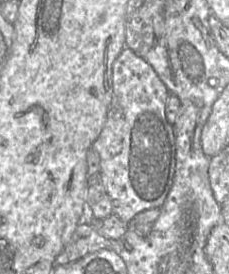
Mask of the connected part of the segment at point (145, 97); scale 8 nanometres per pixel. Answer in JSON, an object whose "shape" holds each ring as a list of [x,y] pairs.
{"shape":[[[126,47],[112,67],[112,99],[106,122],[92,144],[100,158],[100,170],[105,192],[112,202],[112,212],[125,223],[144,210],[161,208],[169,193],[175,172],[175,135],[166,118],[166,104],[170,91],[145,59]]]}

